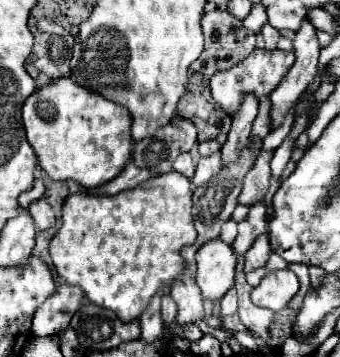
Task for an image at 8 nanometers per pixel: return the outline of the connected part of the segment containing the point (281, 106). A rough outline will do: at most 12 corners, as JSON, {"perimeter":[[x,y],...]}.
{"perimeter":[[316,28],[296,32],[286,80],[270,94],[272,130],[318,72]]}

